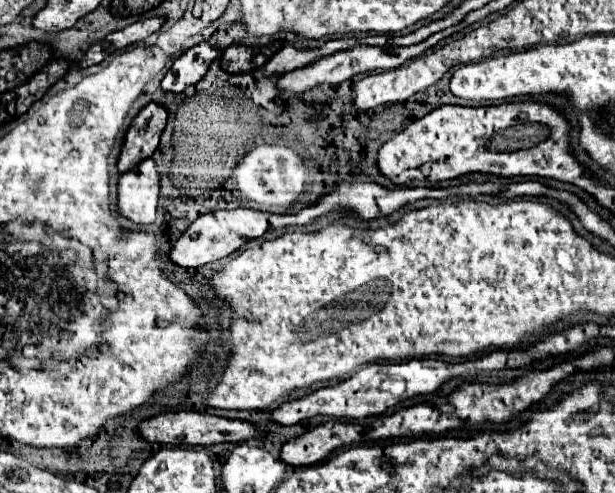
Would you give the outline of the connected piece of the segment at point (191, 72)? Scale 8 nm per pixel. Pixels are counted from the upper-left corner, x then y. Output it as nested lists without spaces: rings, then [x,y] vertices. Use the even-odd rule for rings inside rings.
[[[201,42],[193,48],[189,48],[183,56],[179,56],[173,62],[169,72],[165,74],[165,78],[161,80],[161,90],[179,94],[187,86],[197,84],[205,76],[209,64],[217,58],[217,54],[219,52],[213,46],[209,46],[207,42]]]

